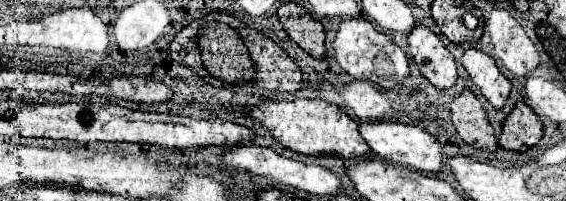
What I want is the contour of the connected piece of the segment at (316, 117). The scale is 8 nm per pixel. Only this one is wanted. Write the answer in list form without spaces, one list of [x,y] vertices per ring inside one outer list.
[[[290,99],[290,101],[266,101],[250,113],[264,123],[274,139],[292,151],[306,155],[338,155],[342,159],[372,157],[366,141],[358,133],[358,123],[348,117],[340,107],[326,103],[324,99]]]

